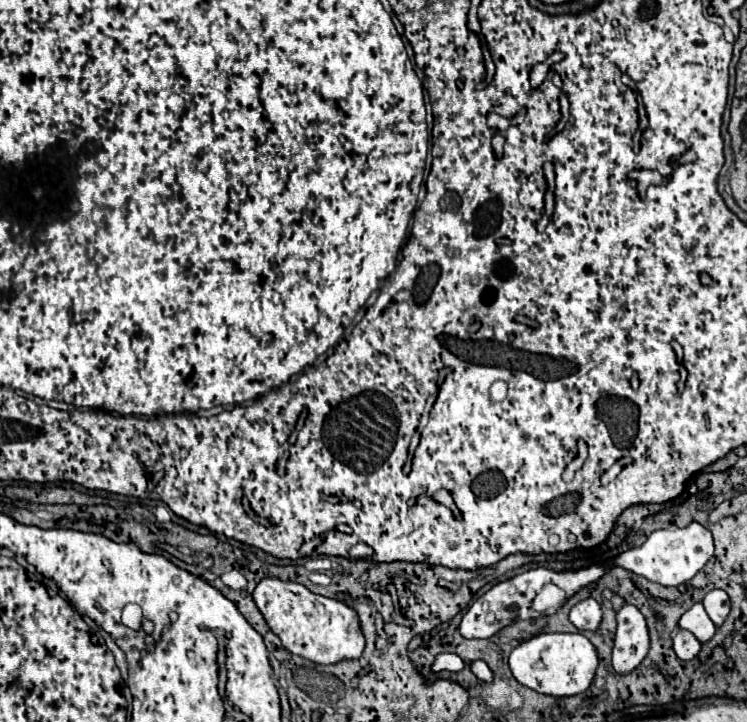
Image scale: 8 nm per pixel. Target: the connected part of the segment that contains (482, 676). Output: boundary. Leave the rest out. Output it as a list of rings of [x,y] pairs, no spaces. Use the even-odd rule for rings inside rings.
[[[475,660],[475,662],[471,662],[471,672],[479,678],[479,680],[483,680],[483,682],[489,682],[489,680],[493,680],[493,672],[489,670],[489,666],[483,662],[483,660]]]

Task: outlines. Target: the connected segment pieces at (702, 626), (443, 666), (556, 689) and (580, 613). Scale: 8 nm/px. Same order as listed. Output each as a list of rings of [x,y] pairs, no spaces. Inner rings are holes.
[[[697,602],[693,608],[689,608],[689,610],[683,614],[683,618],[679,620],[679,626],[685,628],[685,630],[689,630],[689,632],[693,632],[701,642],[711,640],[713,634],[715,634],[713,622],[711,622],[711,618],[707,616],[707,612],[705,612],[705,608],[703,608],[701,602]]]
[[[439,654],[431,666],[431,672],[443,672],[443,670],[449,670],[449,672],[459,672],[463,670],[465,664],[463,660],[457,656],[457,654]]]
[[[539,634],[527,642],[521,642],[511,652],[509,668],[513,672],[513,678],[523,686],[529,684],[527,688],[531,688],[531,690],[551,694],[551,696],[575,696],[575,694],[585,692],[591,686],[595,670],[597,670],[597,652],[595,652],[593,644],[583,634]],[[563,658],[569,658],[569,672],[565,676],[555,676],[553,680],[551,678],[541,680],[541,676],[547,676],[545,670],[557,668],[561,664],[559,660],[563,660]]]
[[[587,598],[587,600],[577,602],[569,612],[569,620],[579,630],[597,630],[601,624],[601,616],[603,616],[601,606],[595,598]]]

